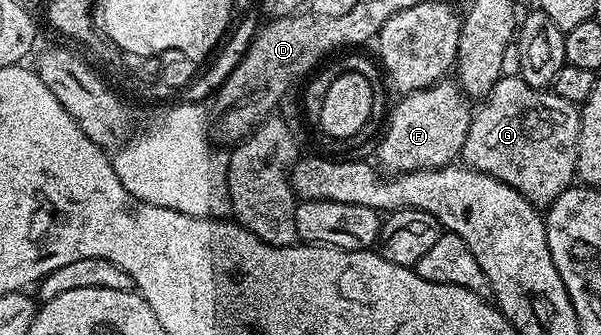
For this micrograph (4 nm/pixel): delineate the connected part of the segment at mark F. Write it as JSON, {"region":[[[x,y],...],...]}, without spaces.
{"region":[[[442,79],[426,89],[404,94],[401,102],[388,110],[387,124],[380,134],[381,146],[377,149],[382,170],[396,175],[420,169],[442,169],[460,158],[474,110],[469,109],[470,98],[461,86],[450,81]]]}

